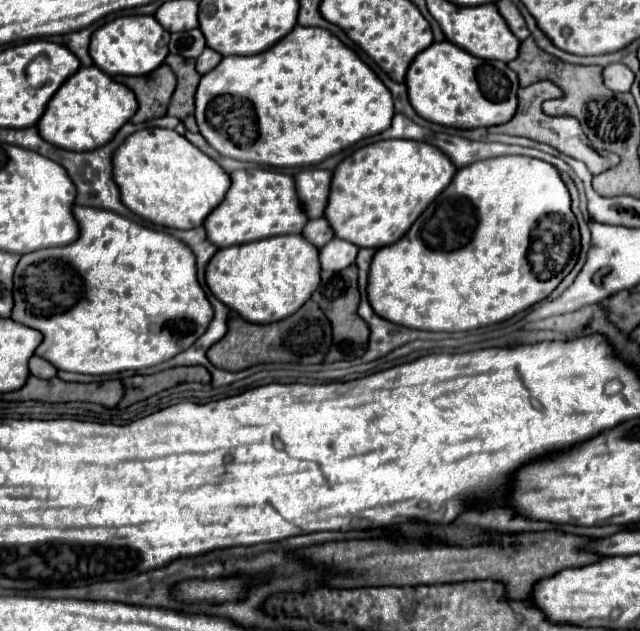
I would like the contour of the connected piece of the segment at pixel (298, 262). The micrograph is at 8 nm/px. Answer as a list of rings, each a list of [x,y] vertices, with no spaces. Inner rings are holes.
[[[294,234],[220,248],[206,266],[206,284],[220,302],[248,322],[284,320],[298,312],[320,284],[318,250]]]

